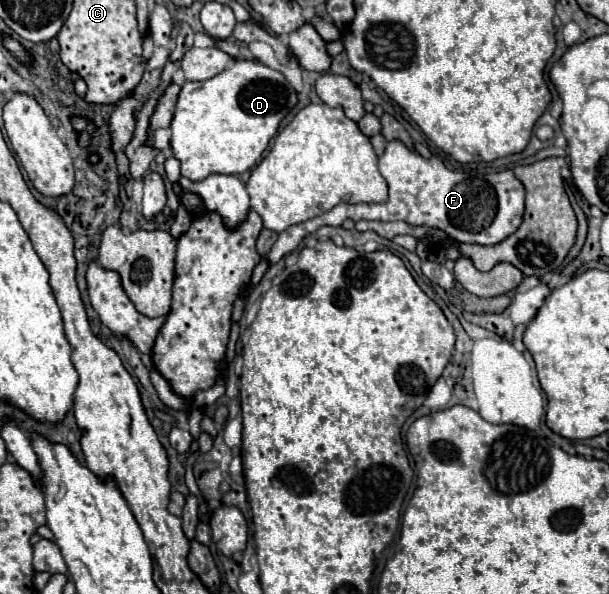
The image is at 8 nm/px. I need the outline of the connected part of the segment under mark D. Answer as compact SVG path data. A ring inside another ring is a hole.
M241 58L205 82L185 82L171 120L171 148L181 162L181 174L203 180L209 174L251 170L295 104L297 92L287 78L257 60Z

